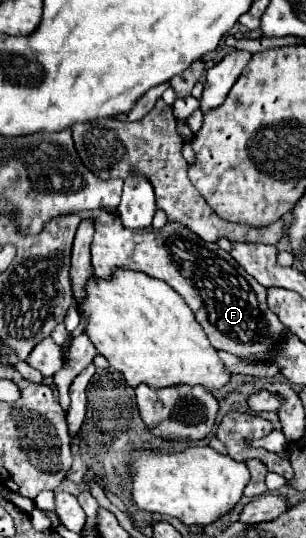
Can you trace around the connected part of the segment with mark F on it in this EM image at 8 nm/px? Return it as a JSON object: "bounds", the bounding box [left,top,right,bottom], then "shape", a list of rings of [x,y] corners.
{"bounds":[92,211,286,359],"shape":[[[100,211],[96,215],[96,231],[92,239],[92,267],[96,277],[110,277],[112,269],[128,267],[134,271],[142,271],[154,279],[166,281],[192,309],[212,347],[228,351],[236,357],[264,359],[272,345],[286,331],[280,319],[266,305],[266,289],[256,283],[254,277],[248,277],[248,273],[232,259],[232,255],[228,259],[228,253],[220,251],[216,243],[204,243],[200,237],[196,237],[196,233],[192,233],[186,225],[180,225],[178,221],[168,221],[162,229],[128,229],[122,225],[118,215]]]}

